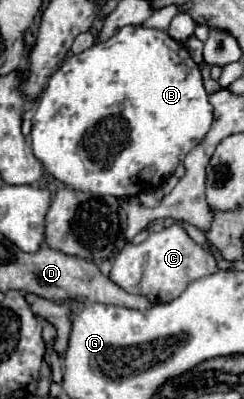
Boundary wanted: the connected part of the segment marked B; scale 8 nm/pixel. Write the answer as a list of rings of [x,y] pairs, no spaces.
[[[138,25],[138,27],[120,29],[108,41],[94,43],[90,49],[82,51],[80,55],[70,55],[62,63],[62,67],[50,77],[50,81],[42,93],[42,99],[36,107],[36,113],[32,117],[32,149],[34,149],[34,155],[44,163],[48,173],[52,173],[58,181],[62,181],[64,185],[70,185],[72,189],[80,189],[80,191],[96,193],[96,195],[114,195],[114,197],[138,195],[140,191],[146,191],[150,187],[158,187],[160,183],[164,183],[166,177],[170,177],[174,173],[178,161],[184,161],[184,157],[188,155],[192,145],[196,145],[196,141],[200,141],[200,137],[204,137],[204,133],[208,133],[210,125],[212,125],[212,105],[208,103],[208,95],[202,85],[200,67],[192,61],[188,49],[184,45],[172,41],[172,37],[168,37],[164,31],[144,29],[142,25]]]

